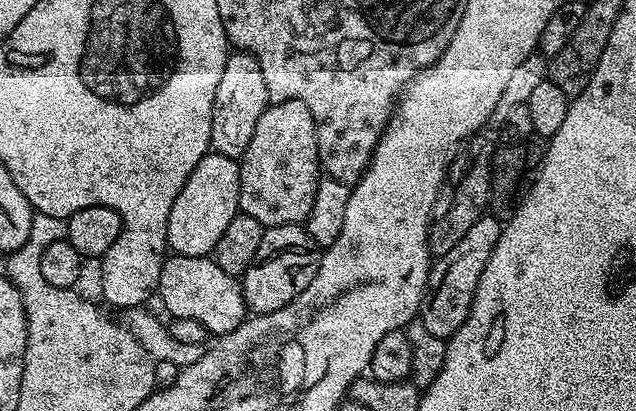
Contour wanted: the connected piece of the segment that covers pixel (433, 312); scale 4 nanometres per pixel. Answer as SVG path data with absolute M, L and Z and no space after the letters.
M483 213L482 217L464 232L463 238L456 243L456 248L448 248L444 256L440 256L431 265L430 279L426 282L426 290L422 294L422 303L418 309L418 318L432 332L432 336L450 339L468 320L468 312L472 308L472 300L476 296L476 288L480 284L480 276L484 272L484 264L488 264L488 256L492 256L492 248L496 248L496 240L500 240L503 223L493 213Z

